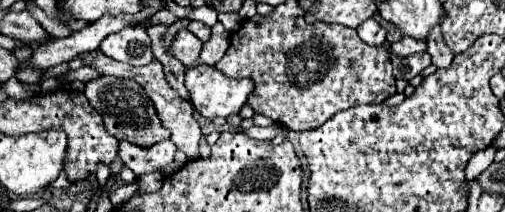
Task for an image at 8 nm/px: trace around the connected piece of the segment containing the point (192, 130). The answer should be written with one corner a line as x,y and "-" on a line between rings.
92,51
92,53
84,53
80,55
82,63
84,65
90,65
92,69
100,71
102,75
114,75
114,77
120,77
120,79
132,79
136,83
140,83
140,87
148,93
148,97
152,99
154,107
156,107
156,113
160,117
160,121
164,123
164,129
170,131
170,141
176,143
176,147
180,151
184,151
188,155
188,159
198,159
200,153
198,153
198,141
202,137
202,131
200,131
200,125
196,123
196,119
192,117
192,103
182,99
164,79
164,71
162,71
162,65
160,61
152,61
144,67
132,67
128,63
120,63
120,61
114,61
114,59
108,59
108,55
104,55
102,51

